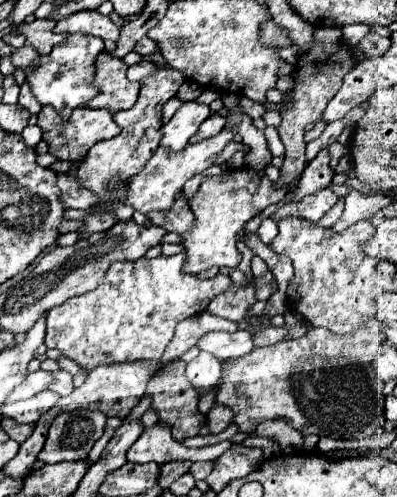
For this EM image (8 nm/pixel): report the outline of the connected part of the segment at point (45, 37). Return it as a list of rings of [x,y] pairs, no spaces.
[[[33,20],[31,24],[21,26],[19,34],[27,36],[27,44],[33,46],[39,54],[47,54],[53,46],[67,40],[65,34],[55,32],[55,24],[55,20]]]

